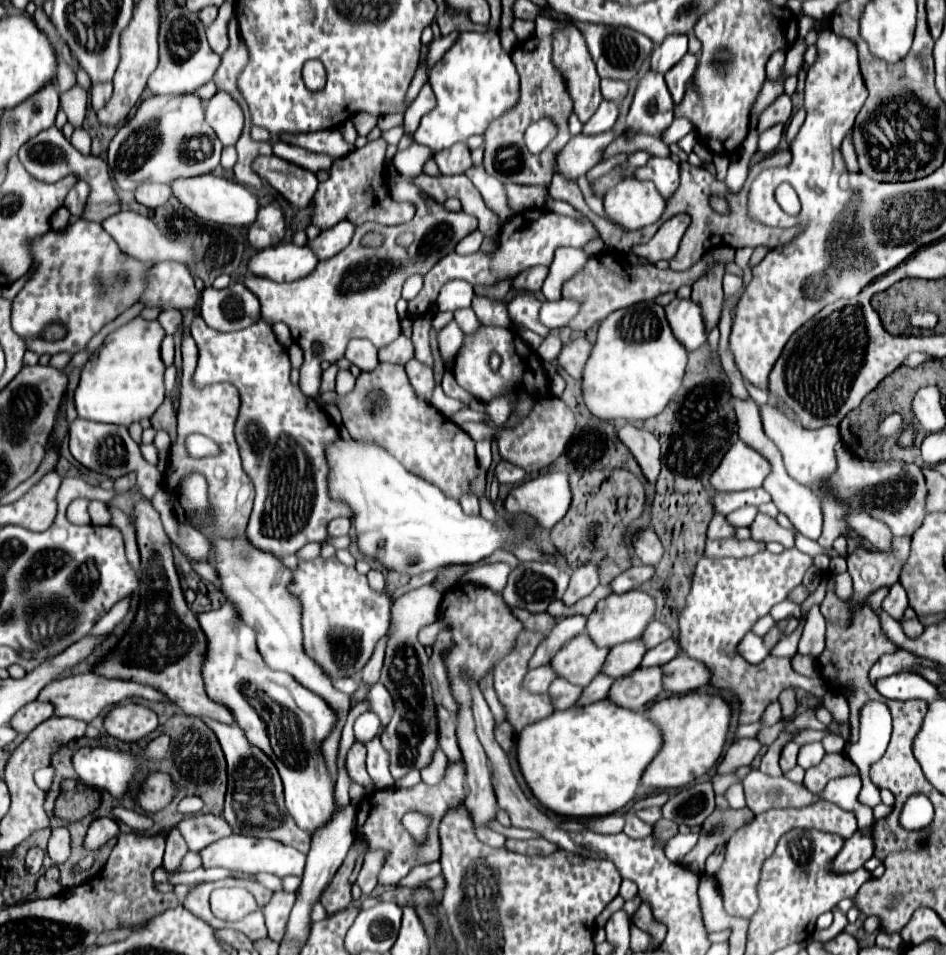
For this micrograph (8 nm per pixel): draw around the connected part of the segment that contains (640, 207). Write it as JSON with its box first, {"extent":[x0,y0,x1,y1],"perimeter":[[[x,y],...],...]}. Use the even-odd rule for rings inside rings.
{"extent":[603,178,665,230],"perimeter":[[[625,178],[615,186],[615,190],[605,194],[603,206],[611,220],[627,230],[639,230],[659,222],[665,212],[665,198],[655,190],[655,186],[651,186],[651,182]]]}

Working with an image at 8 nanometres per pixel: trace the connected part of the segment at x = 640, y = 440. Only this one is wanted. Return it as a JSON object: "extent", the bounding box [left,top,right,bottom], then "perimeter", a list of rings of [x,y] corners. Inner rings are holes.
{"extent":[619,422,659,482],"perimeter":[[[627,422],[619,430],[619,438],[631,450],[631,454],[637,458],[647,480],[655,482],[659,476],[659,442],[657,442],[657,438],[651,432],[647,432],[645,428],[637,428],[631,422]]]}

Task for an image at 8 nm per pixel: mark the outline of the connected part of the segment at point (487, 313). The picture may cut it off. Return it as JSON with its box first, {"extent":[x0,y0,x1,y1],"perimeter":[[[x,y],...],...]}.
{"extent":[471,298,513,328],"perimeter":[[[473,298],[471,306],[483,326],[501,326],[501,328],[513,328],[509,316],[507,316],[507,306],[503,302],[493,302],[487,298]]]}

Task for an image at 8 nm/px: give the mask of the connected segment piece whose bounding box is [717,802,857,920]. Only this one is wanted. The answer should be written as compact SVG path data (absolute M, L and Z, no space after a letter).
M815 802L815 804L803 806L803 808L773 808L773 810L757 814L749 824L741 826L729 838L729 842L725 846L725 862L721 864L721 868L717 872L717 888L721 892L723 906L729 916L739 916L739 918L751 920L751 916L759 908L757 884L761 878L763 862L775 852L781 836L787 834L787 830L791 832L793 828L805 828L805 830L817 828L819 832L849 838L857 830L857 820L851 812L839 810L835 804L829 804L829 802Z

